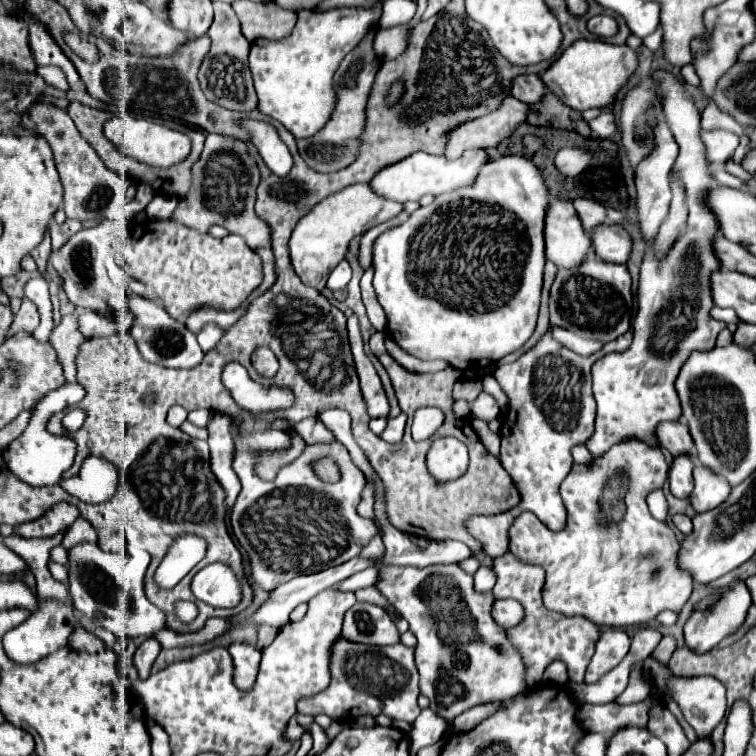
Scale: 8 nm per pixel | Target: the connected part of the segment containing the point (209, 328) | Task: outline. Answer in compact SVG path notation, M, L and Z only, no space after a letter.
M206 324L198 334L198 344L204 352L210 352L212 348L216 348L220 338L222 338L222 330L216 324Z

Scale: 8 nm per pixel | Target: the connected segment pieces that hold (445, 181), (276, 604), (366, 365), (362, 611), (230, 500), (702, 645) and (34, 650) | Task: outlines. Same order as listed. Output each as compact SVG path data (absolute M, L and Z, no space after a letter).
M466 150L462 158L458 160L446 160L444 156L432 156L426 152L416 152L384 170L380 170L370 186L380 194L396 202L408 202L408 200L420 200L426 194L438 196L450 190L458 190L462 186L472 186L480 168L488 162L486 150Z
M352 558L352 560L348 560L348 562L340 564L340 566L326 568L326 570L316 572L316 574L300 574L300 576L296 576L294 580L290 580L290 582L286 582L286 584L280 584L276 590L272 590L270 598L266 600L266 604L264 604L264 606L262 606L250 620L248 620L248 622L250 622L250 624L270 624L270 626L282 628L282 626L286 624L286 620L288 620L288 614L290 614L298 604L308 602L308 600L310 600L312 596L316 596L318 592L336 586L338 582L346 580L346 578L352 576L354 572L360 572L360 570L364 570L364 568L370 568L372 564L374 564L374 562L364 560L364 558Z
M356 316L348 318L348 336L350 336L350 346L352 346L352 354L354 354L354 362L356 362L356 370L358 370L358 378L360 378L360 388L364 394L364 400L368 404L368 414L372 418L380 418L380 416L388 416L390 412L390 404L386 398L386 392L382 388L380 376L376 374L370 358L364 352L364 344L362 344L362 334L360 334L360 324Z
M356 602L346 612L342 638L370 646L390 646L400 642L398 628L388 612L366 602Z
M214 414L208 424L208 444L212 454L212 472L226 490L226 506L232 508L240 494L240 480L232 468L234 458L234 440L232 440L232 418L228 414Z
M736 582L718 598L714 608L710 608L708 612L694 612L690 616L684 626L686 646L696 654L712 650L726 634L732 634L738 624L744 622L750 606L752 598L746 584Z
M40 600L40 608L38 612L34 612L26 622L22 622L18 628L12 628L10 632L6 632L4 636L4 652L10 660L20 662L20 664L32 664L42 660L44 656L56 652L58 648L64 648L68 644L68 636L72 632L72 628L76 626L76 618L72 614L70 606L58 604L58 602L42 602Z

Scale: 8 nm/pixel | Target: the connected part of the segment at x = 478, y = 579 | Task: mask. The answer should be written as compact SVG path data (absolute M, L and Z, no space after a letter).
M480 566L480 570L474 574L474 588L480 592L490 592L492 586L496 582L496 574L492 572L492 568L486 568L486 566Z

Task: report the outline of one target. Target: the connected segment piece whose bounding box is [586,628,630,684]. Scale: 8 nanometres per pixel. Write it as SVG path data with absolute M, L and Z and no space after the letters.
M606 628L594 646L594 656L586 670L586 682L594 684L606 672L616 668L628 654L628 650L630 650L630 636L622 630Z

